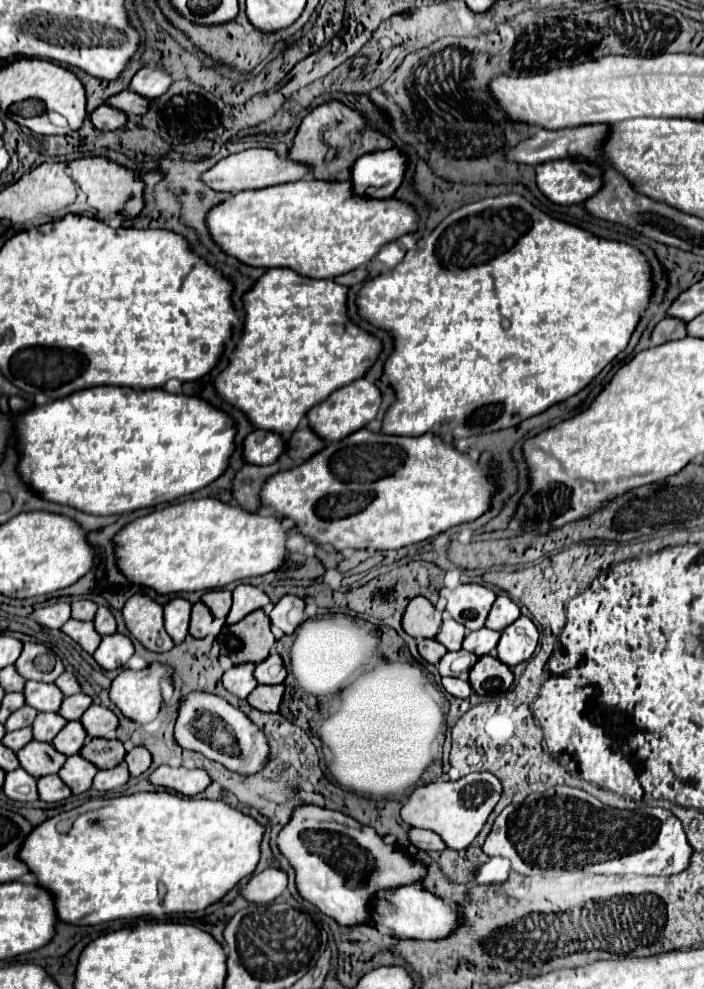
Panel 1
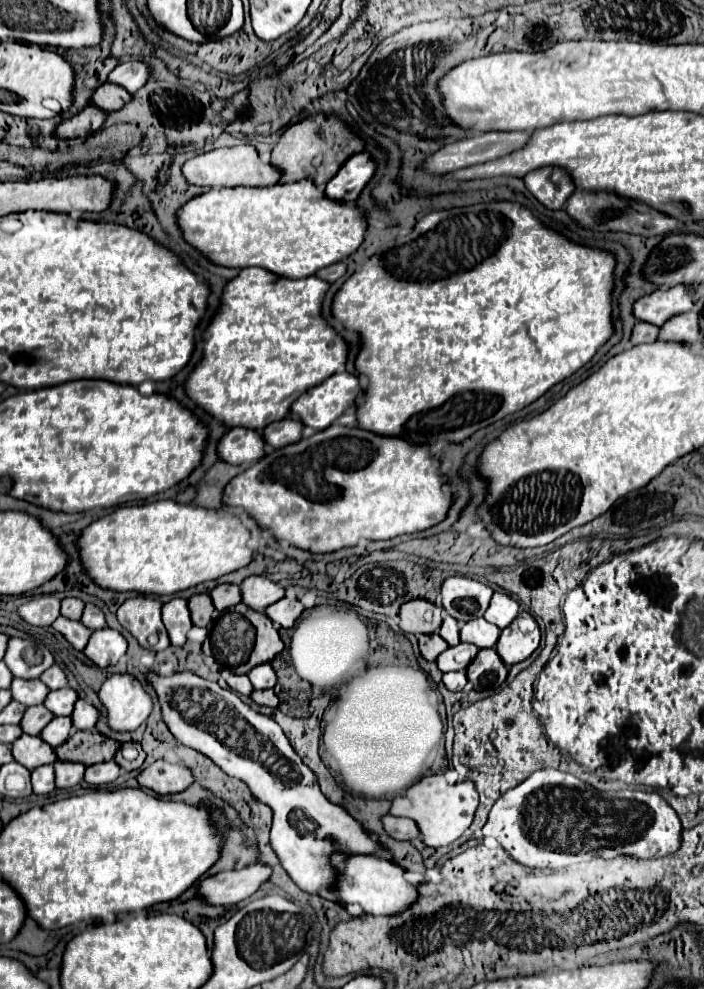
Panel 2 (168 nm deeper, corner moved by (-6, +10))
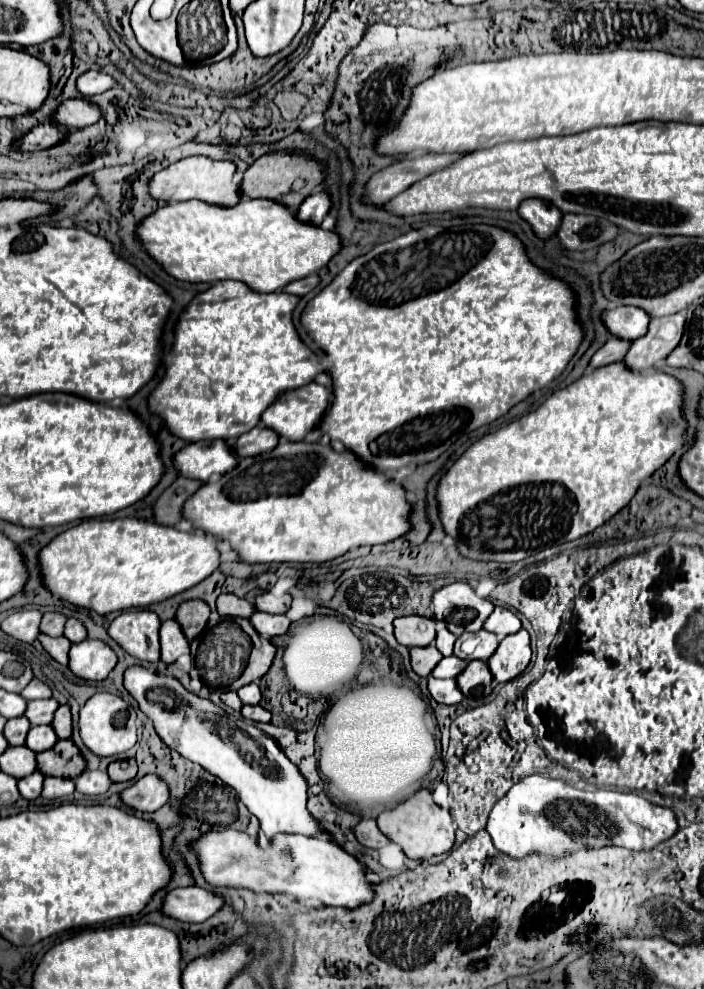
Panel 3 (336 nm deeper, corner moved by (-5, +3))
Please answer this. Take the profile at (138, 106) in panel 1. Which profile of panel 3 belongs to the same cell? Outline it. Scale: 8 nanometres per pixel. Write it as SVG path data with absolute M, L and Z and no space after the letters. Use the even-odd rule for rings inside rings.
M74 98L74 100L62 102L52 122L66 130L80 130L96 124L100 118L102 118L102 112L94 102L86 98Z

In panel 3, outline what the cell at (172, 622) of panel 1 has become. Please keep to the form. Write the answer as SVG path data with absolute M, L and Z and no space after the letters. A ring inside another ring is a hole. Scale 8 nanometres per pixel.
M172 618L164 620L160 626L160 646L162 646L162 660L166 664L172 664L178 660L178 656L190 652L190 642L186 640L182 626Z

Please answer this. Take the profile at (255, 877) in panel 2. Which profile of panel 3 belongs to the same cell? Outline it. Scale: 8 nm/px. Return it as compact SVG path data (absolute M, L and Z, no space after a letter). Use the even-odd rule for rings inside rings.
M198 886L174 888L166 894L162 912L182 922L204 922L226 904L224 896Z

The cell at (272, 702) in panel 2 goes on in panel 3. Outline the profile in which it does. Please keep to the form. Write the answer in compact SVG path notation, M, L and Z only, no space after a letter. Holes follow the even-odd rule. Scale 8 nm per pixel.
M246 704L244 708L242 708L242 716L244 718L248 718L248 720L256 720L256 722L270 722L270 712L266 710L266 708L262 708L262 706L250 706L250 704Z

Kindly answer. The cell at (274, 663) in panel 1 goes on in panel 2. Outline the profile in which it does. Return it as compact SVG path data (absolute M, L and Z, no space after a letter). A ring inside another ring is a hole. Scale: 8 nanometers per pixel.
M269 663L267 665L257 665L255 669L251 669L251 673L247 677L249 677L253 689L271 689L277 681L275 671Z

